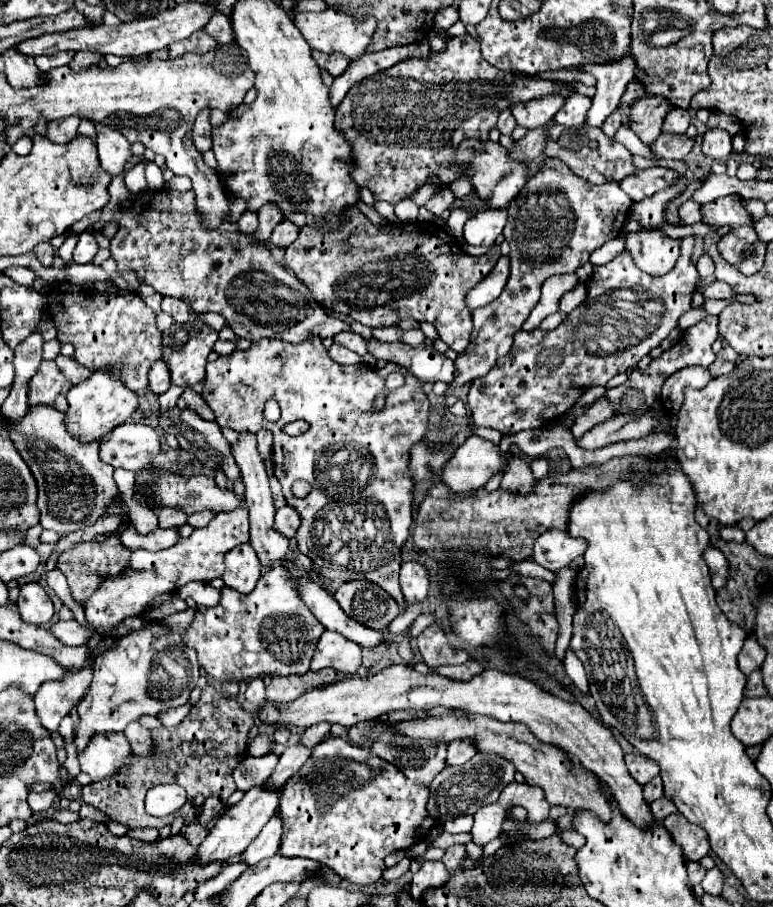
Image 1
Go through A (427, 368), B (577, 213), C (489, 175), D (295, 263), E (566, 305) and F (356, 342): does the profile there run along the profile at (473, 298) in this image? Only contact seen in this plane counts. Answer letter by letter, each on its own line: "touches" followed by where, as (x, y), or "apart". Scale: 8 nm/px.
A: apart
B: touches (501, 291)
C: apart
D: touches (477, 283)
E: apart
F: apart

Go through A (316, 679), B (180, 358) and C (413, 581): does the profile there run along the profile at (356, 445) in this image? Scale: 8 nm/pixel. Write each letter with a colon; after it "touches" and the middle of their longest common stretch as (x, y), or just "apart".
A: apart
B: touches (204, 371)
C: touches (400, 586)

